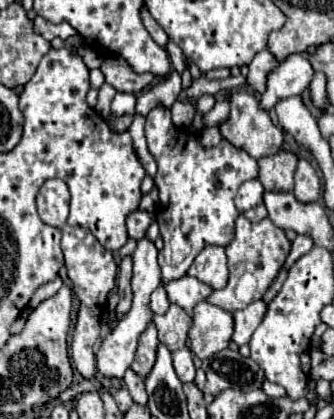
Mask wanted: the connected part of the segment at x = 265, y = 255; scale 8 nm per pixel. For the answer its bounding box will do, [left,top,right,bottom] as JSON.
[206,214,290,312]

